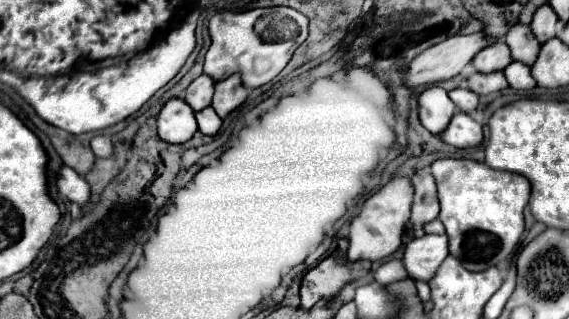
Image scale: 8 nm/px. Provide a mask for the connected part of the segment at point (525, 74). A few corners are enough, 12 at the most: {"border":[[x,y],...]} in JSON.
{"border":[[517,61],[505,67],[505,77],[513,89],[535,87],[531,67]]}

